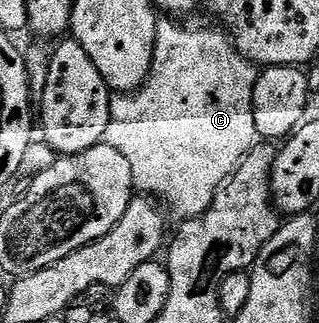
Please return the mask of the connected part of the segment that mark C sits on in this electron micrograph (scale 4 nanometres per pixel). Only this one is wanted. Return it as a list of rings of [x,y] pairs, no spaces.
[[[160,21],[157,28],[157,40],[155,41],[155,59],[151,65],[149,76],[138,90],[112,97],[109,128],[105,128],[103,142],[109,148],[117,148],[117,152],[121,152],[121,156],[125,156],[125,160],[129,160],[129,168],[133,171],[136,191],[158,200],[168,211],[171,209],[179,217],[179,220],[186,220],[188,218],[200,218],[208,210],[213,204],[215,193],[223,187],[231,173],[241,165],[247,153],[257,145],[259,133],[253,124],[253,92],[255,91],[257,70],[249,59],[241,57],[239,49],[231,40],[231,35],[222,29],[219,31],[214,30],[211,26],[182,26],[179,22],[182,21]]]

